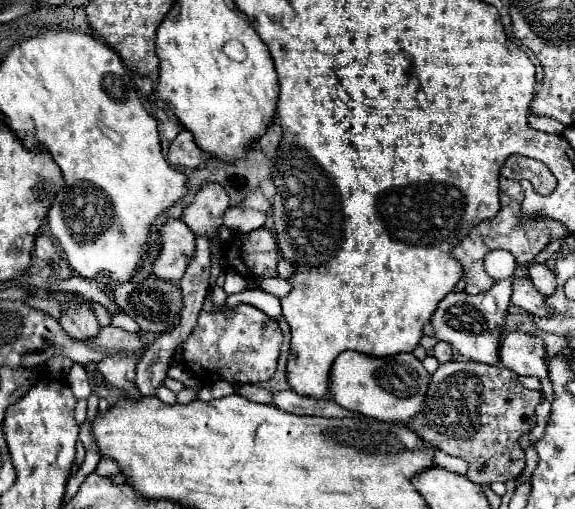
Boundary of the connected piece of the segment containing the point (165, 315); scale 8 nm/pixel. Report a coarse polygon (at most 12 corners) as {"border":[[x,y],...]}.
{"border":[[146,278],[118,284],[114,302],[142,332],[176,326],[176,282]]}

